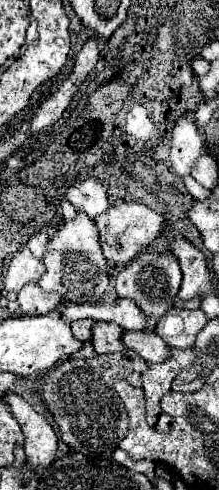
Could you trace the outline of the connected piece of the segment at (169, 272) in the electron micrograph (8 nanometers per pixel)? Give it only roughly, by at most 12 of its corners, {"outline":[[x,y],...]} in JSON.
{"outline":[[144,251],[116,275],[118,297],[138,301],[148,331],[182,281],[172,253]]}

